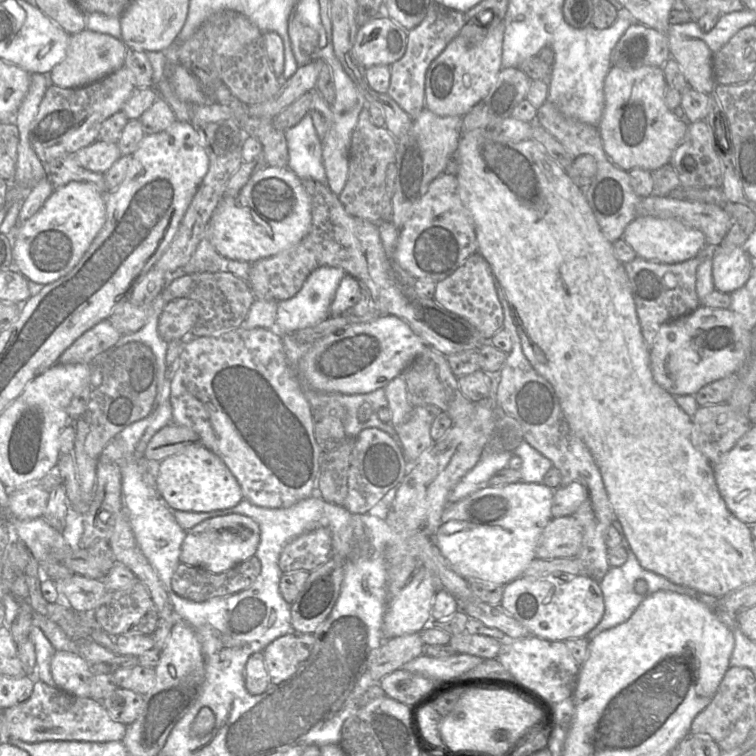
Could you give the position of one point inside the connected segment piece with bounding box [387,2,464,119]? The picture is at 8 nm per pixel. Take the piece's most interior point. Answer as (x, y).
(426, 41)

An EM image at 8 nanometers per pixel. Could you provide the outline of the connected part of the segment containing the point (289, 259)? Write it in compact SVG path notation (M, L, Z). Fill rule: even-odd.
M303 179L303 186L311 202L312 225L309 233L292 247L267 258L251 263L247 283L256 298L275 300L277 302L293 297L302 287L306 278L315 269L322 266L338 267L346 274L356 278L370 291L373 299L373 309L380 315L394 315L406 322L412 331L418 335L427 347L448 356L466 350L476 349L489 341L485 341L478 329L465 318L450 312L435 299L426 298L415 290L415 287L403 280L394 269L393 263L385 252L380 238L378 223L370 222L350 215L326 183L312 179Z

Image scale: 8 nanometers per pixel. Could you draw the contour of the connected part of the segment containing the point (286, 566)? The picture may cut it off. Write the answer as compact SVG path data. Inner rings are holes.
M317 528L285 545L279 557L279 567L283 573L298 570L311 572L326 563L331 555L331 531Z

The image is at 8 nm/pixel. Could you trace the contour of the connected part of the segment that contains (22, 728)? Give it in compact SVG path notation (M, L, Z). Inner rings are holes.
M41 680L34 682L31 696L12 707L4 709L6 737L17 738L24 742L43 741L122 741L126 725L110 718L106 709L90 697L79 697L49 686Z

